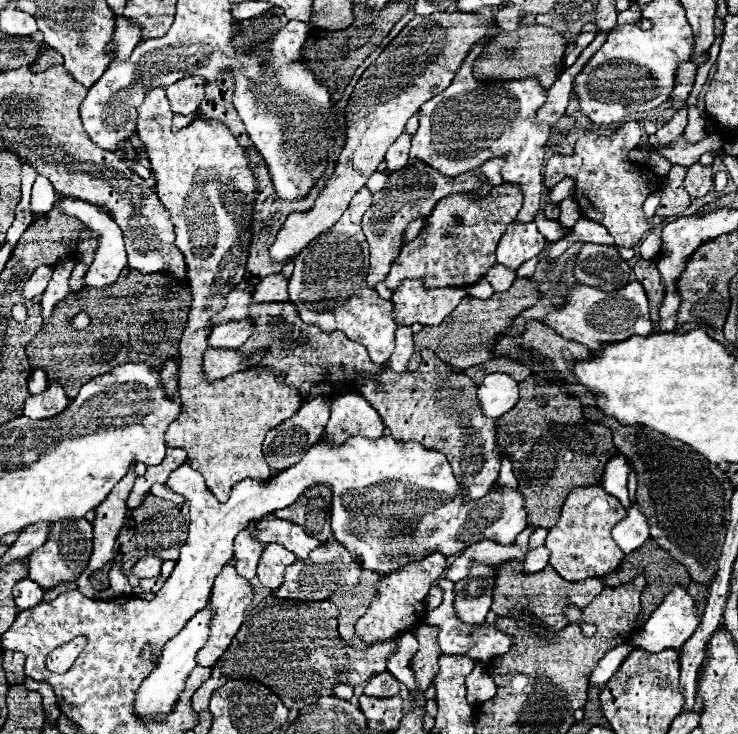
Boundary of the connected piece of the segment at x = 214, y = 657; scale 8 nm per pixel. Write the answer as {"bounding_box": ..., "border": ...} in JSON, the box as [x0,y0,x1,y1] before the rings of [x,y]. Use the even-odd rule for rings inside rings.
{"bounding_box":[197,564,255,668],"border":[[[227,564],[227,566],[223,568],[223,572],[221,572],[221,574],[217,576],[217,580],[215,580],[213,594],[211,594],[211,600],[209,600],[211,606],[213,606],[213,610],[215,610],[215,616],[213,616],[213,622],[211,622],[209,640],[207,640],[207,644],[205,644],[205,646],[199,650],[199,654],[197,654],[197,664],[199,664],[199,666],[209,666],[209,668],[211,668],[211,666],[221,658],[221,654],[229,648],[233,636],[237,634],[237,630],[241,628],[241,624],[243,624],[243,620],[245,620],[245,610],[247,610],[247,606],[251,604],[253,596],[255,596],[255,592],[253,592],[253,588],[249,586],[249,582],[243,580],[243,578],[235,572],[233,564]]]}

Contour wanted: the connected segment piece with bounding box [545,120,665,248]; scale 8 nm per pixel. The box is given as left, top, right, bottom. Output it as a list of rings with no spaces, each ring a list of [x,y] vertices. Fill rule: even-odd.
[[[629,120],[609,136],[593,132],[583,134],[575,144],[573,154],[553,154],[545,168],[545,186],[551,190],[563,178],[573,178],[573,198],[577,200],[583,216],[605,226],[609,234],[615,238],[615,242],[625,248],[637,246],[649,230],[665,222],[663,216],[647,218],[643,214],[643,204],[649,198],[649,194],[661,190],[661,178],[653,172],[651,166],[635,164],[629,160],[629,152],[637,148],[639,142],[641,126],[639,122]]]

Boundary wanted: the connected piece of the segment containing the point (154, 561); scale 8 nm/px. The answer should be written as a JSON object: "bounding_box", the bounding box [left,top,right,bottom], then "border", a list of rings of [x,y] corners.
{"bounding_box":[133,556,163,578],"border":[[[143,556],[137,562],[137,566],[133,568],[133,576],[137,576],[137,578],[155,578],[155,576],[159,576],[161,564],[163,564],[163,560],[157,558],[157,556]]]}

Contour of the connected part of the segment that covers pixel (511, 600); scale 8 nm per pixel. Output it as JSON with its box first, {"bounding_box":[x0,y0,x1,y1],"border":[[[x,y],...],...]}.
{"bounding_box":[491,560,603,632],"border":[[[509,560],[505,564],[497,566],[497,584],[495,584],[495,602],[491,610],[497,616],[507,618],[523,618],[523,620],[535,620],[541,628],[547,628],[551,632],[557,632],[569,624],[569,618],[565,616],[567,604],[577,606],[579,610],[587,608],[603,590],[603,584],[599,578],[587,578],[583,582],[567,582],[563,580],[553,566],[543,568],[541,572],[523,572],[523,566],[517,560]]]}

